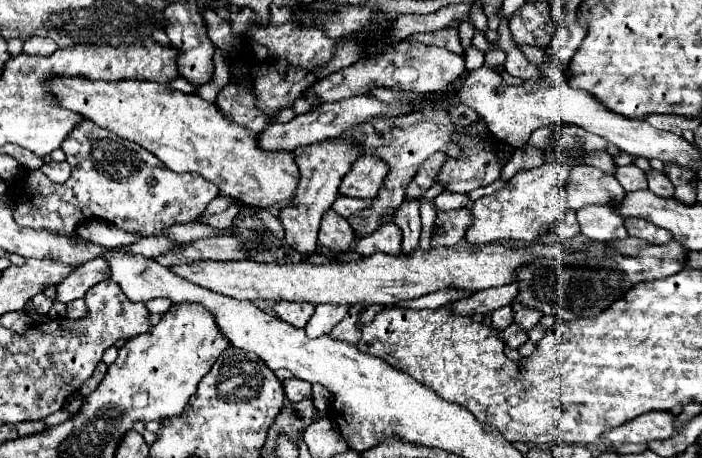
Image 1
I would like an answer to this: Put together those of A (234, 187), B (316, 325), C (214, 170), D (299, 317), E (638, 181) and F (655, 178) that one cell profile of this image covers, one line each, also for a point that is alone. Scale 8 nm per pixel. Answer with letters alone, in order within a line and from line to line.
A C
B
D
E
F

